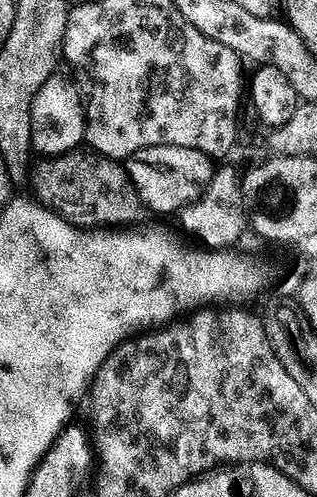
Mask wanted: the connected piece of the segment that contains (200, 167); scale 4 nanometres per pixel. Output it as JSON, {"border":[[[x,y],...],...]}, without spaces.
{"border":[[[168,144],[144,147],[127,157],[124,164],[126,174],[138,192],[139,202],[145,208],[147,205],[154,213],[175,212],[174,214],[198,200],[208,187],[216,168],[215,162],[207,153],[201,153],[192,147]]]}

